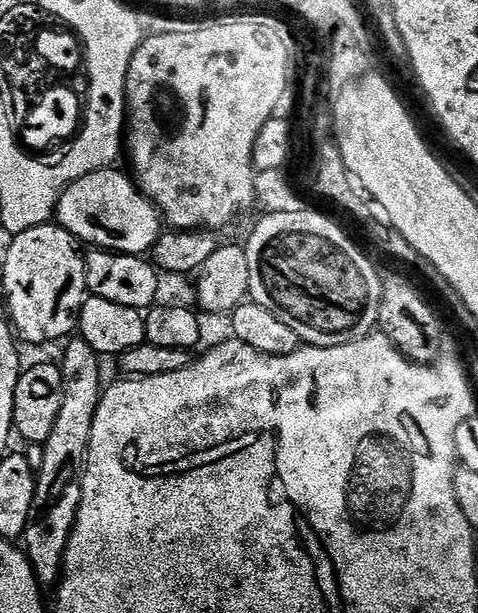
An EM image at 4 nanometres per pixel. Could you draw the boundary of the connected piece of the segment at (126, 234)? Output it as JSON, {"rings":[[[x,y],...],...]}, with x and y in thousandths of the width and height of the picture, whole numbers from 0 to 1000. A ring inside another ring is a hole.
{"rings":[[[249,274],[205,277],[186,287],[169,287],[153,300],[138,303],[123,321],[119,362],[167,396],[184,395],[184,403],[293,418],[314,409],[345,375],[333,341]]]}

